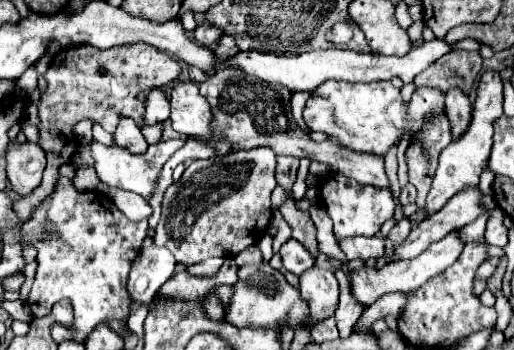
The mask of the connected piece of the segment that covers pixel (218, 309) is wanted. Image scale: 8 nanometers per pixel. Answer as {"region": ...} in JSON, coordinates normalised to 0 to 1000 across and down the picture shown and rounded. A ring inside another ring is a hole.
{"region":[[[409,846],[409,851],[405,851],[405,863],[397,869],[397,886],[405,891],[405,909],[424,914],[424,920],[432,914],[432,903],[428,903],[428,897],[432,897],[432,869],[428,869],[428,857],[424,857],[420,846]]]}

